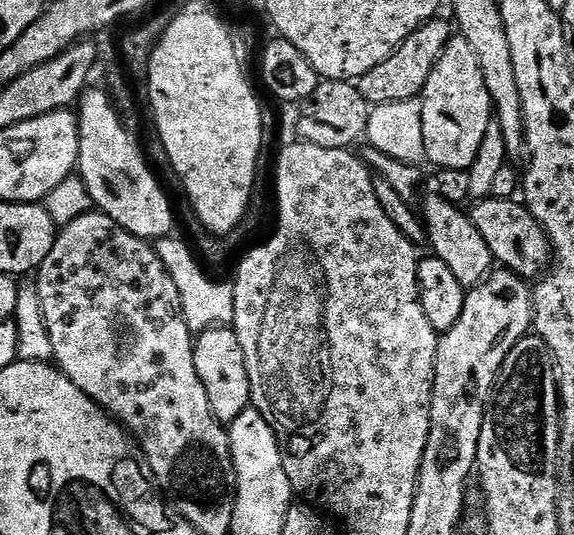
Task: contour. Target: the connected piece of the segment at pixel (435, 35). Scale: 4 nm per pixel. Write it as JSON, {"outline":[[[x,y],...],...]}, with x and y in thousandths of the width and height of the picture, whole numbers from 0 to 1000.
{"outline":[[[770,32],[747,36],[737,50],[726,50],[669,116],[655,121],[655,129],[634,136],[622,148],[620,161],[645,194],[704,189],[733,179],[774,84],[787,69],[786,45],[779,43],[770,37]]]}

